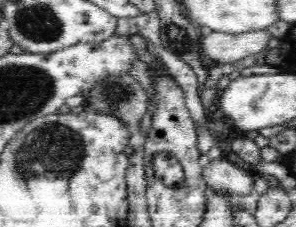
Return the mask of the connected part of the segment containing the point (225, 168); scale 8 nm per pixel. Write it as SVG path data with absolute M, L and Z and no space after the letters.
M203 158L200 165L202 177L210 189L226 187L236 199L239 195L252 193L255 174L248 173L227 161L227 159L221 158L211 159L211 161Z

